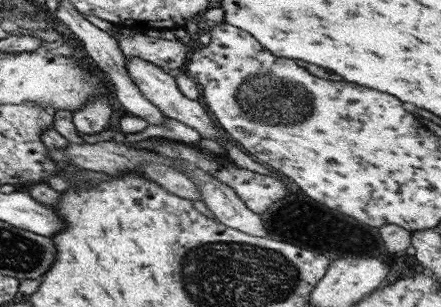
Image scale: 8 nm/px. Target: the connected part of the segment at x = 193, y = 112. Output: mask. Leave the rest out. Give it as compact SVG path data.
M129 57L125 66L127 66L129 76L133 79L133 82L137 87L139 87L143 96L149 99L151 103L155 104L157 108L161 109L166 117L177 119L179 123L193 127L193 129L199 131L202 138L213 139L219 144L221 144L221 141L229 141L231 145L237 145L243 150L243 147L241 147L239 143L235 142L228 132L213 120L213 116L208 111L202 100L190 100L181 93L181 90L179 90L176 85L176 73L166 72L161 69L159 65L149 63L149 61L145 61L145 59L141 59L139 57Z

